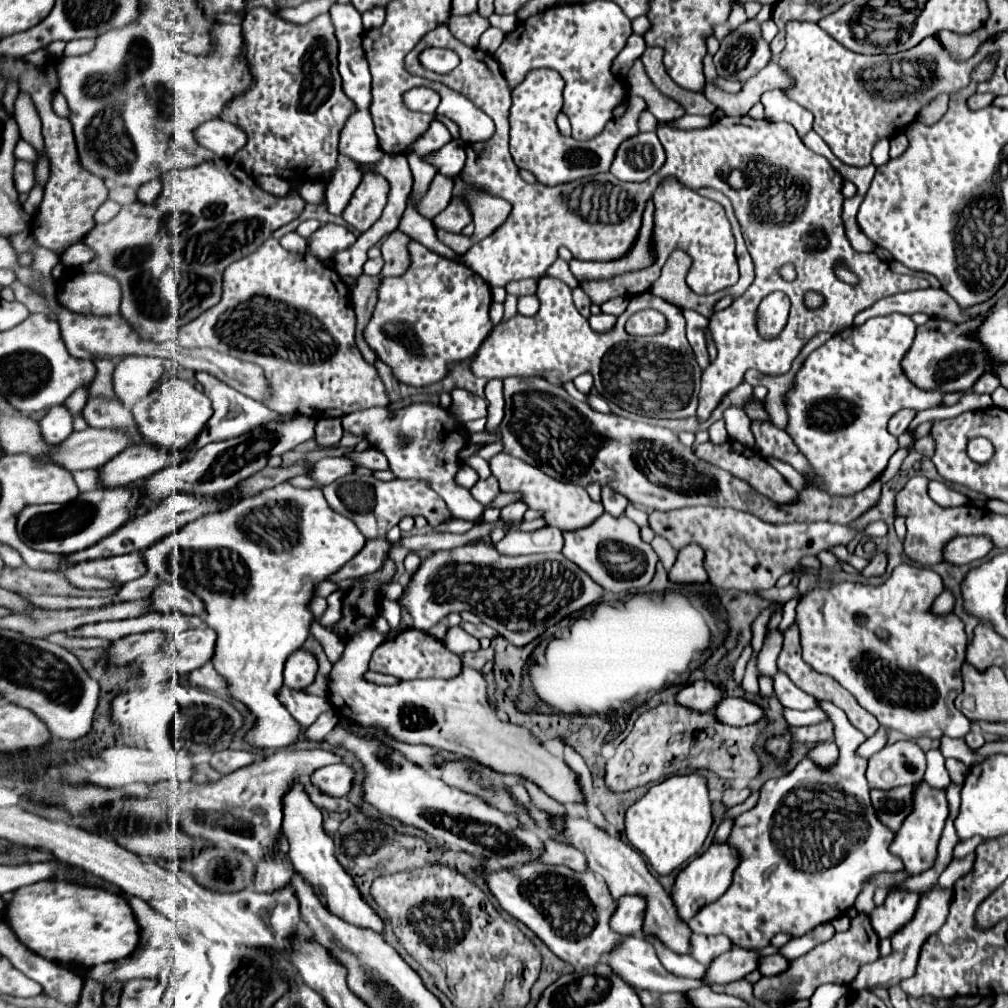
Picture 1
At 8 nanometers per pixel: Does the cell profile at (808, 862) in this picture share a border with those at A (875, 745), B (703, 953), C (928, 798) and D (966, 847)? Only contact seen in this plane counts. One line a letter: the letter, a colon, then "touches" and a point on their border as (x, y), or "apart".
A: touches (858, 754)
B: touches (716, 934)
C: touches (893, 853)
D: apart

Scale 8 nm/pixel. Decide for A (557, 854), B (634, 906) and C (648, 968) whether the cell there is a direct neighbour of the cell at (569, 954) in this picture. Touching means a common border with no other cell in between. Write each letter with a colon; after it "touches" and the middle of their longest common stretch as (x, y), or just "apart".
A: touches (562, 865)
B: touches (610, 918)
C: touches (614, 949)

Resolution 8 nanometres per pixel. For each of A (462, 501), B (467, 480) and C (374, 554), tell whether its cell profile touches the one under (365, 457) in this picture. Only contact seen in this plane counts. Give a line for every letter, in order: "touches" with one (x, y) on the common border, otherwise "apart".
A: touches (382, 453)
B: apart
C: apart

